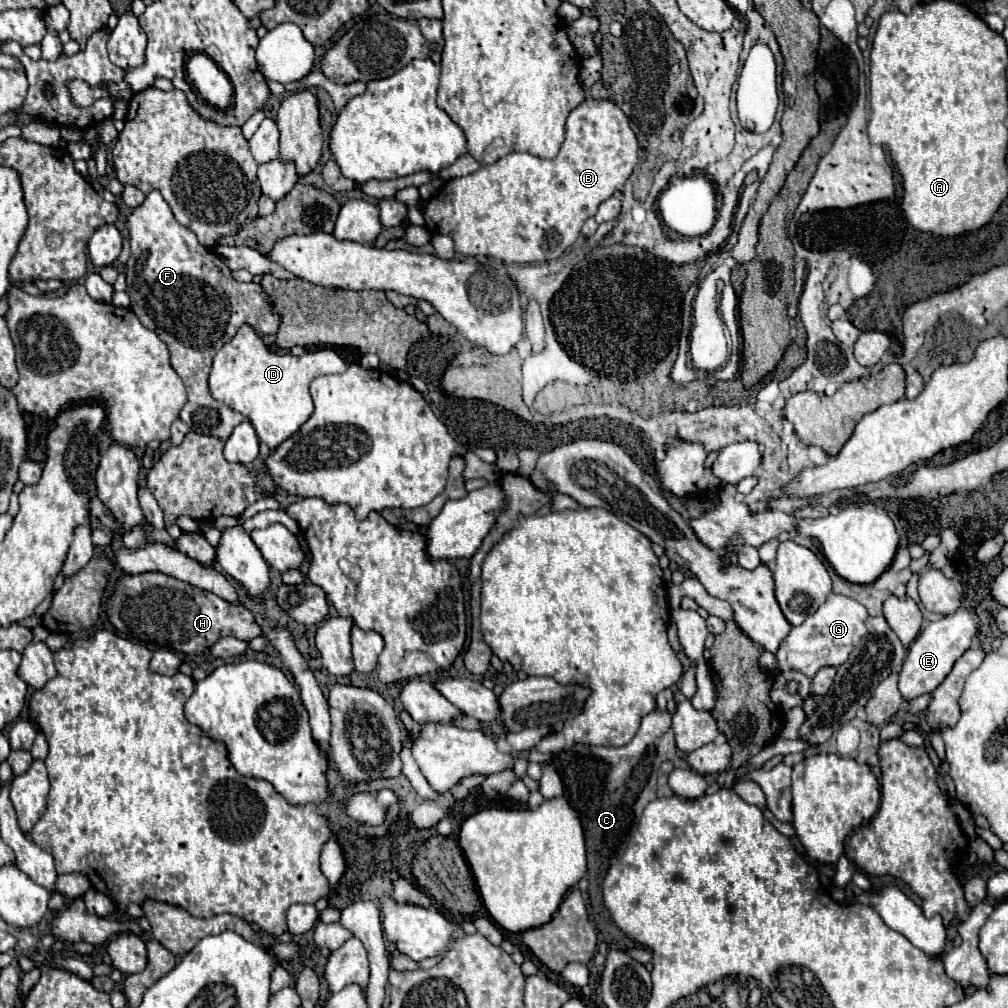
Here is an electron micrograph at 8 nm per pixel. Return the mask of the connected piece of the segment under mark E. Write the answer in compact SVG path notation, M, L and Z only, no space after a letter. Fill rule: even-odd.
M960 608L958 612L944 616L940 620L928 622L924 630L918 634L918 638L910 644L906 652L906 660L900 670L898 690L904 696L904 700L910 702L926 692L934 692L950 674L954 662L970 648L972 638L976 636L976 630L978 630L978 618L966 608Z

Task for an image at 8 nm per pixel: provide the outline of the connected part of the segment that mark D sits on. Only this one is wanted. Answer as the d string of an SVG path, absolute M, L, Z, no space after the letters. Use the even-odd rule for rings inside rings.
M242 324L238 334L214 356L208 384L210 394L218 402L246 416L252 422L256 436L266 442L268 448L276 448L314 412L308 384L316 376L338 374L344 370L346 362L330 347L308 352L302 358L296 358L294 354L278 354L264 344L264 338L258 336L250 324Z

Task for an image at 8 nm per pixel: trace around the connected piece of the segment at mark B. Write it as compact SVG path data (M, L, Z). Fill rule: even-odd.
M584 100L566 120L566 138L556 158L542 160L526 152L512 152L496 164L446 182L424 208L426 228L432 234L452 236L456 252L464 256L492 256L506 264L554 260L576 242L584 220L594 216L606 198L624 188L636 162L638 142L624 112L608 100Z

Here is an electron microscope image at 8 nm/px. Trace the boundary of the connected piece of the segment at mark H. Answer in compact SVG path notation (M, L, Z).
M160 572L118 578L114 594L106 600L104 612L110 624L126 638L150 650L170 648L190 656L210 650L220 638L230 634L240 640L252 640L262 634L262 628L244 606L230 606L212 592L194 588L192 584Z

